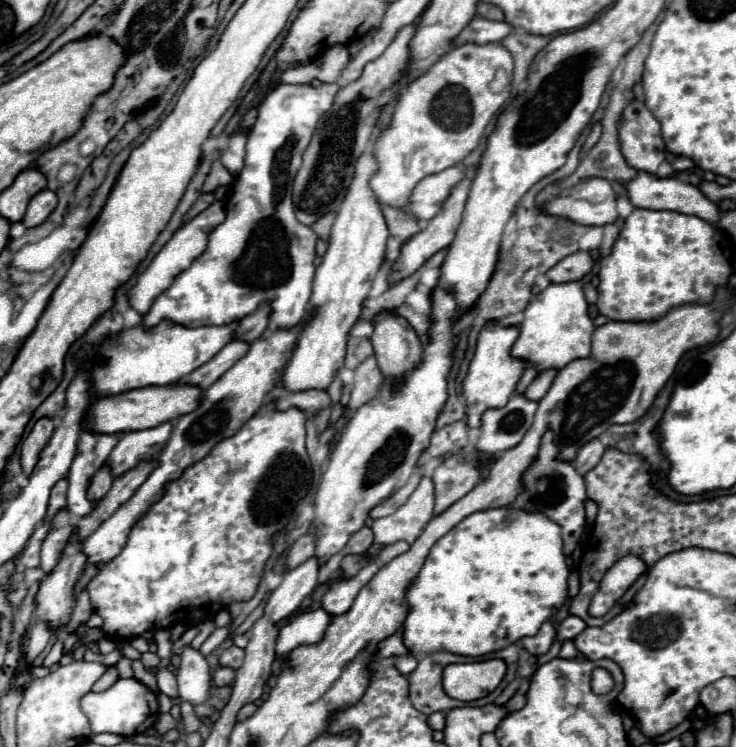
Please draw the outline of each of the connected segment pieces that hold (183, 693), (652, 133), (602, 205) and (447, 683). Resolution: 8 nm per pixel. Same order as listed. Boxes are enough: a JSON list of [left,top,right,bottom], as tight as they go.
[[159,646,211,712],[619,100,665,174],[543,178,617,226],[443,658,507,702]]

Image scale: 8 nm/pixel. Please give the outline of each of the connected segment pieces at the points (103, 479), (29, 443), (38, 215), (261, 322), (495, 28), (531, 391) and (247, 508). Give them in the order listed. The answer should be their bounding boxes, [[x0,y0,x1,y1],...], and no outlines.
[[87,466,113,502],[21,418,55,476],[23,190,57,228],[235,302,271,342],[455,18,513,44],[525,370,557,400],[87,400,313,640]]

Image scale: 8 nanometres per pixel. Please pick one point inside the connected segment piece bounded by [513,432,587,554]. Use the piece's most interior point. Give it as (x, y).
(552, 486)

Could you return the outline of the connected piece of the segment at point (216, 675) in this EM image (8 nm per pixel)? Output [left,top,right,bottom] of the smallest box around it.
[213,668,235,688]

